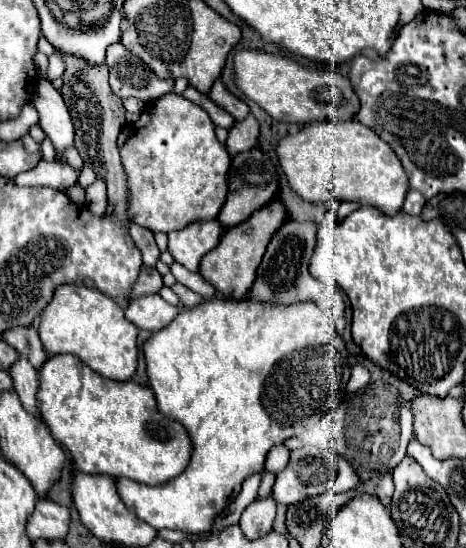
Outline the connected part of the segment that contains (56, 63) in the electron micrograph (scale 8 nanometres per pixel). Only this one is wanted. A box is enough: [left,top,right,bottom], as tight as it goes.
[46,54,64,80]

